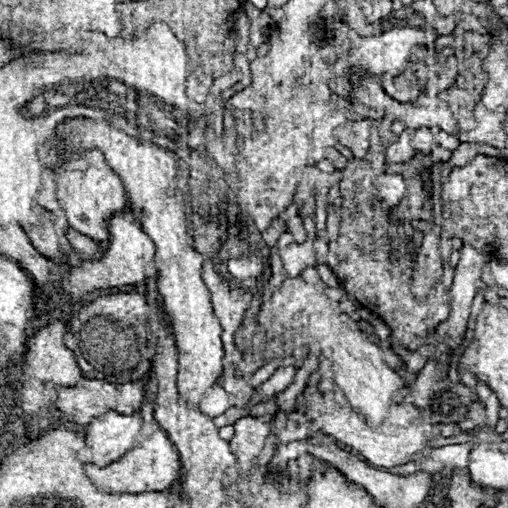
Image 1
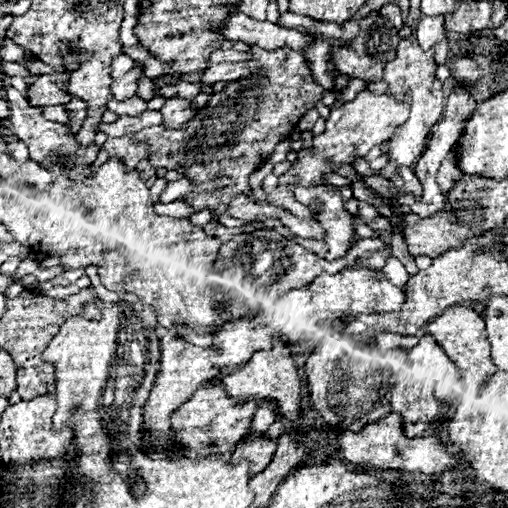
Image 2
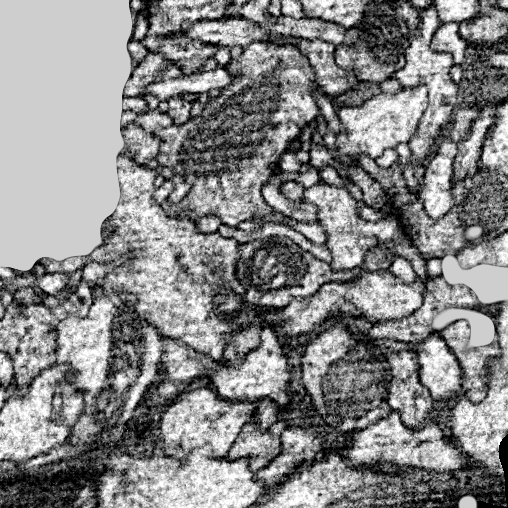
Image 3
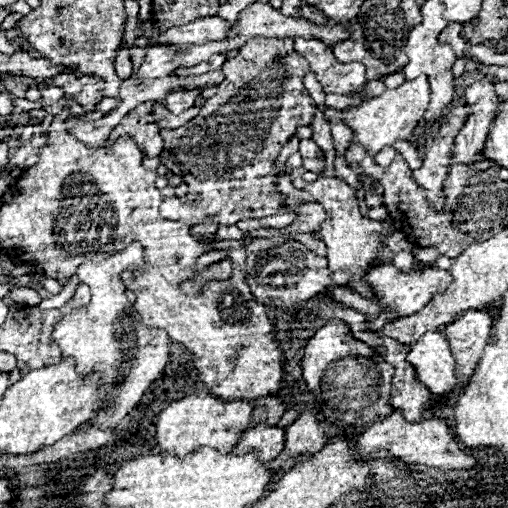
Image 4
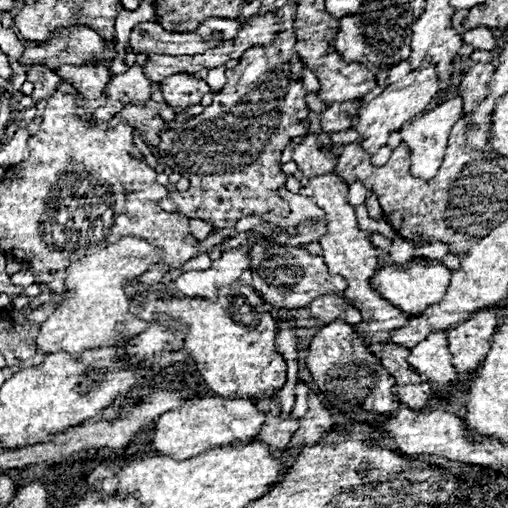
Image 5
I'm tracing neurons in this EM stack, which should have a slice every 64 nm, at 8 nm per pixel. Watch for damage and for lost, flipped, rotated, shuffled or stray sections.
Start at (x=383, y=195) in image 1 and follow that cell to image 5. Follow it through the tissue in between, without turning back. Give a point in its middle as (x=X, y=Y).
(x=184, y=89)

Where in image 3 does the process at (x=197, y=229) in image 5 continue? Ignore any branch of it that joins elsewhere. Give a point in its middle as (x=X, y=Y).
(x=209, y=224)

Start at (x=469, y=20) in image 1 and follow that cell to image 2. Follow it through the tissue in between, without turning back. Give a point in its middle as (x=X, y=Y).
(x=12, y=69)

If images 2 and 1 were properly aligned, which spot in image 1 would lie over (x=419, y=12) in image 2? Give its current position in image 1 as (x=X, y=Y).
(x=475, y=448)

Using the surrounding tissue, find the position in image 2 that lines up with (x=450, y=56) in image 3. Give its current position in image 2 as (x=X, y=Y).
(x=436, y=47)

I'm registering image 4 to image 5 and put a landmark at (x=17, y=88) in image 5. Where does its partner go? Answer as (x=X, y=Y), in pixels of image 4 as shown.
(x=22, y=97)

